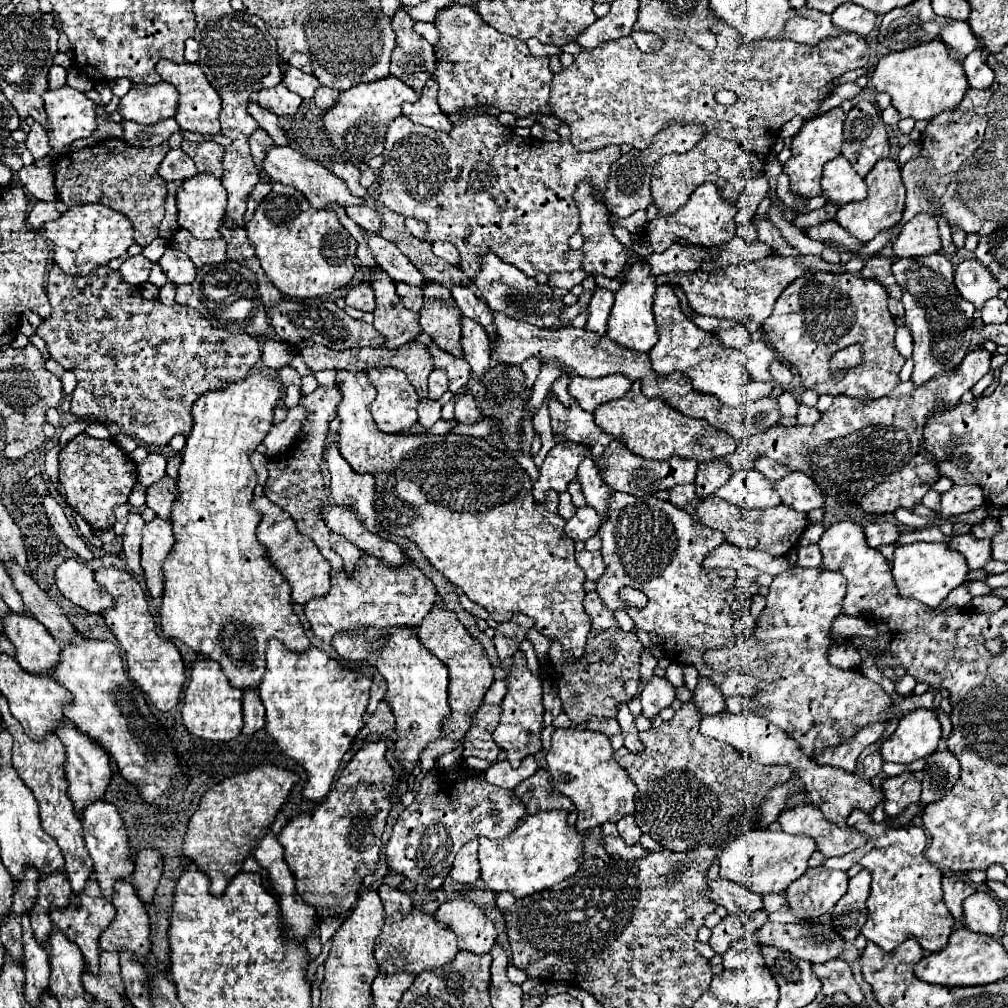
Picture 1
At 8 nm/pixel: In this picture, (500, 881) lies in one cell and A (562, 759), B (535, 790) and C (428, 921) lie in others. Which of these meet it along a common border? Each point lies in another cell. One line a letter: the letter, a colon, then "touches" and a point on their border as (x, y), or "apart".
A: touches (578, 831)
B: touches (549, 810)
C: apart

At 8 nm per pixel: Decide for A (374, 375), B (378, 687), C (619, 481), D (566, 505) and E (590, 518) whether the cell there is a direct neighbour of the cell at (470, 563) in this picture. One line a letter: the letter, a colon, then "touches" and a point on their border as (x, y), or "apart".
A: touches (370, 411)
B: apart
C: apart
D: touches (558, 509)
E: touches (565, 533)

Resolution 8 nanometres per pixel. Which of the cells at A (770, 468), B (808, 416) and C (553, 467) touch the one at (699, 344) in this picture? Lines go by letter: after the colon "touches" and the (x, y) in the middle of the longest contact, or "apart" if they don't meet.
A: apart
B: apart
C: apart

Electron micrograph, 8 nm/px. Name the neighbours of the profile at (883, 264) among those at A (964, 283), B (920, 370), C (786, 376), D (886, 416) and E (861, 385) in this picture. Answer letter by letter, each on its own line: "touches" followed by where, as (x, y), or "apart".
A: apart
B: touches (896, 279)
C: apart
D: apart
E: touches (875, 281)

